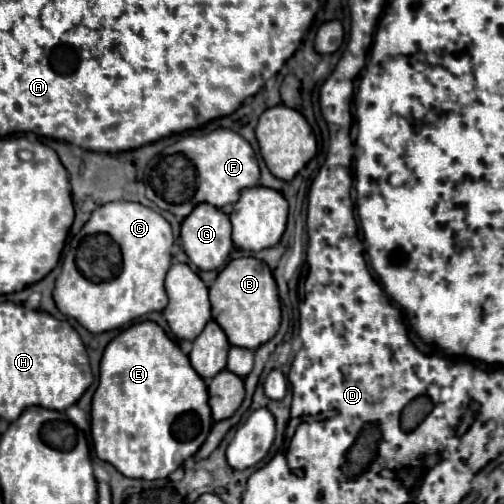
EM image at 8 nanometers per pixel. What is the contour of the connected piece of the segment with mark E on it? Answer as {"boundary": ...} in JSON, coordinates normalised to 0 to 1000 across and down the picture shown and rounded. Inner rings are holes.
{"boundary":[[[278,637],[234,661],[206,692],[198,716],[198,756],[183,792],[183,871],[190,903],[262,950],[329,950],[369,911],[385,907],[413,855],[421,819],[413,808],[413,768],[381,732],[373,704],[361,700],[329,657],[306,637]]]}

